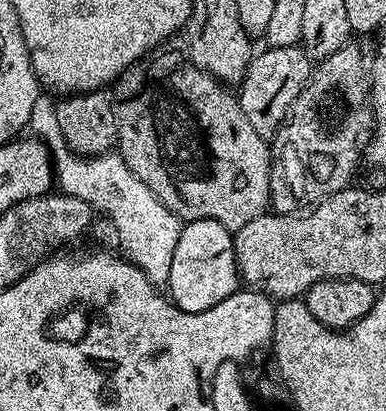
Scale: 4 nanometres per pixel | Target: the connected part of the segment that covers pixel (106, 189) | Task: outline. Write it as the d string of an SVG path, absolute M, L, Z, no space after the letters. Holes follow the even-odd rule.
M41 93L34 101L32 116L28 122L31 134L47 143L54 160L54 179L59 190L86 201L97 212L105 211L112 218L112 227L120 238L119 250L146 277L157 285L168 282L173 247L178 243L181 224L169 217L170 212L156 194L148 189L141 179L126 165L119 153L78 157L64 146L64 135L58 129L56 103L53 96ZM52 98L52 99L51 99ZM164 218L168 219L164 219Z

